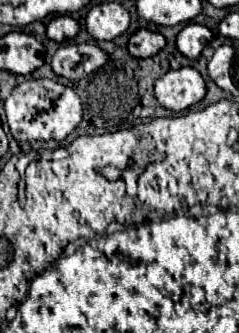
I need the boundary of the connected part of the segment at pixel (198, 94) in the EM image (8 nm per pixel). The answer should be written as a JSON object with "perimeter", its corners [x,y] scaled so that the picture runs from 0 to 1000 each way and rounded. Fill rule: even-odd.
{"perimeter":[[[799,198],[707,210],[649,246],[657,306],[715,336],[766,336],[808,312],[824,312],[849,288],[858,246],[841,222]]]}

